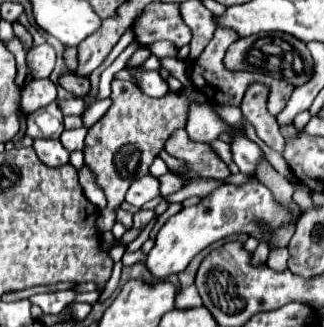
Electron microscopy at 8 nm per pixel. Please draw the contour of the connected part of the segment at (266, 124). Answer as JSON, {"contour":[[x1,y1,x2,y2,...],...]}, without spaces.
{"contour":[[252,84,240,104,242,114,246,120,256,128,260,140,264,140,270,148,282,152,284,150,284,138,278,130,276,118,266,110,266,98,268,98,269,88,264,84]]}

